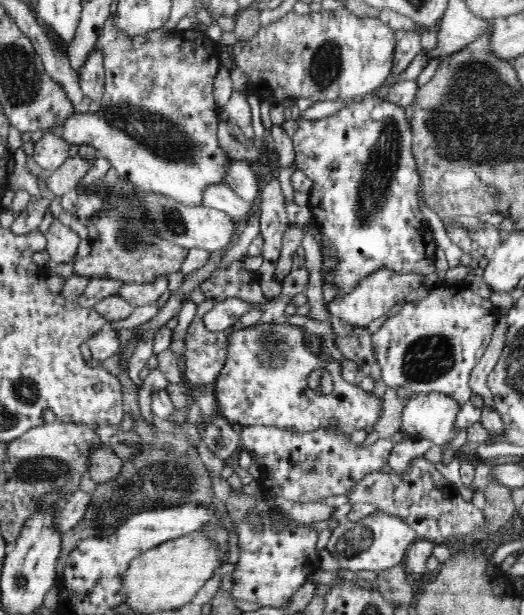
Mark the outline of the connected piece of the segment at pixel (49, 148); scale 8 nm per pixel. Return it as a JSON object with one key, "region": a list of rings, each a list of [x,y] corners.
{"region":[[[44,132],[44,136],[34,145],[34,161],[44,170],[58,170],[69,158],[69,145],[59,135]]]}

